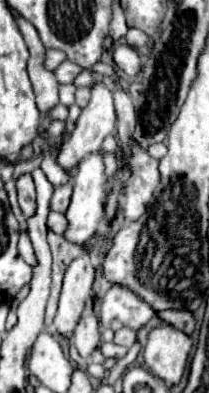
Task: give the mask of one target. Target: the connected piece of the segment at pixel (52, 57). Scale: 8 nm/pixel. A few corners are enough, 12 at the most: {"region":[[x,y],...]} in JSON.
{"region":[[59,49],[45,51],[45,69],[55,71],[65,61]]}

